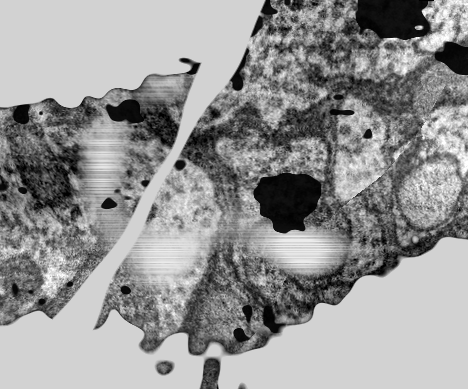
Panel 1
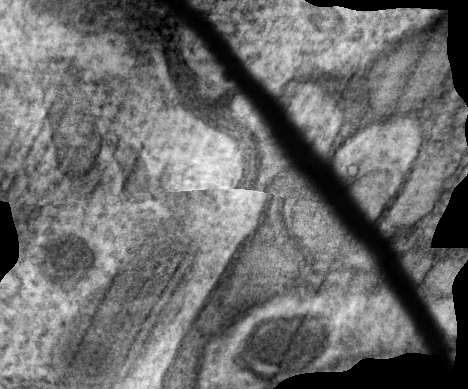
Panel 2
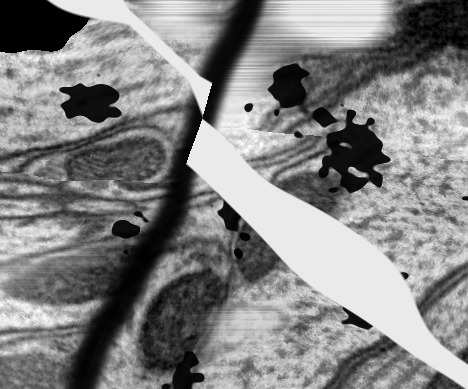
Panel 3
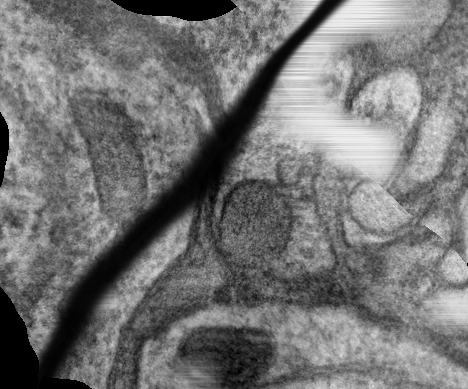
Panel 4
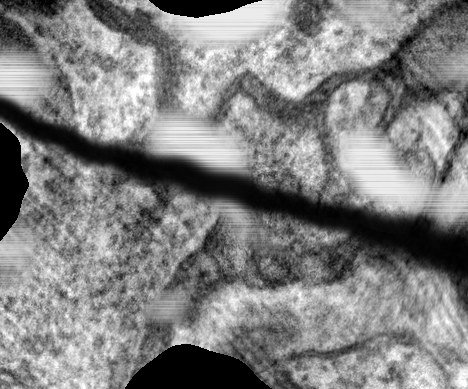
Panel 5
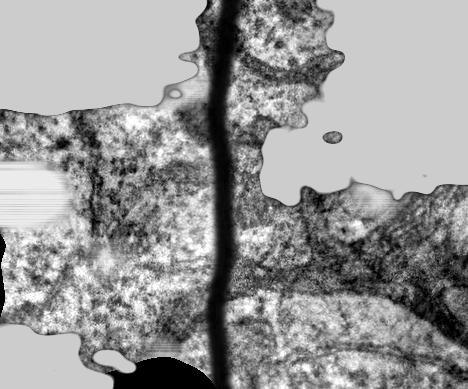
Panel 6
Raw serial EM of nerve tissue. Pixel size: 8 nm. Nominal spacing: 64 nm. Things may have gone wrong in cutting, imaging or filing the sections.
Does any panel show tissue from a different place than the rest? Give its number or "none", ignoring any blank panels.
3

